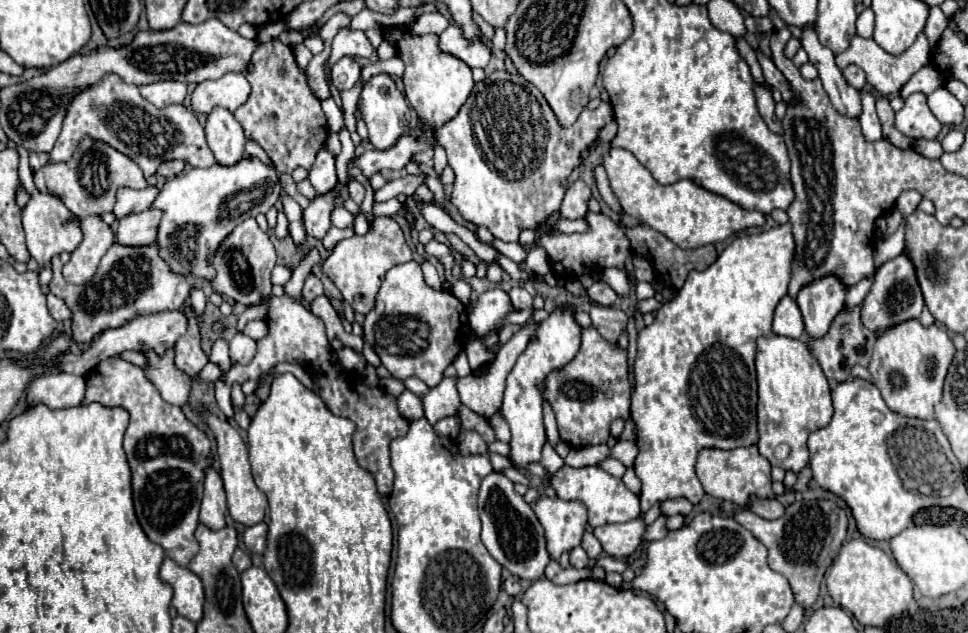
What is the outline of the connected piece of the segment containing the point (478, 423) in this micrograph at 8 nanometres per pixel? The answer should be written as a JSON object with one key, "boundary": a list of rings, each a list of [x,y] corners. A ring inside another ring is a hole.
{"boundary":[[[464,404],[460,406],[460,424],[464,430],[474,430],[478,432],[486,444],[494,442],[494,430],[490,430],[490,424],[486,418],[482,418],[480,414],[472,412],[470,408],[466,408]]]}

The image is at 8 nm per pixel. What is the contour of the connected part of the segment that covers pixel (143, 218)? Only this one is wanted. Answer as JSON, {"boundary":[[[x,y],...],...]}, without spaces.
{"boundary":[[[144,210],[132,214],[118,224],[116,242],[124,246],[148,246],[156,242],[156,228],[160,222],[160,210]]]}

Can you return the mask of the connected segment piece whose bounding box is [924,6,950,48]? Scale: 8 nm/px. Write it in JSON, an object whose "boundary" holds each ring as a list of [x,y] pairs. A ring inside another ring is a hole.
{"boundary":[[[932,6],[930,8],[930,16],[928,16],[928,22],[926,22],[926,28],[924,28],[924,34],[928,36],[930,40],[930,46],[934,48],[940,34],[944,32],[944,28],[948,28],[948,18],[944,16],[944,12],[940,10],[940,6]]]}

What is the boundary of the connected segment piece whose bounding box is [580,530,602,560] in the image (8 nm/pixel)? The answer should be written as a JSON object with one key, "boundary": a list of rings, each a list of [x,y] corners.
{"boundary":[[[590,530],[584,534],[580,546],[586,550],[586,554],[590,556],[590,560],[596,560],[602,554],[602,546],[600,546],[600,542],[594,538],[594,534]]]}

